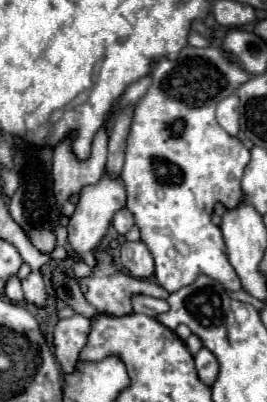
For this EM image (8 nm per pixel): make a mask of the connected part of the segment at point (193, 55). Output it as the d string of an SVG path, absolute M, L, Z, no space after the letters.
M186 46L182 48L182 52L178 54L178 58L174 60L168 60L168 58L162 58L154 72L152 72L152 84L148 88L148 92L140 98L140 102L134 106L134 116L132 116L132 126L130 126L130 134L128 134L128 140L126 140L126 162L124 162L124 170L122 170L122 182L126 186L126 192L128 192L128 202L126 202L126 208L134 214L136 218L136 226L140 228L140 240L148 246L148 250L152 252L154 256L154 262L156 262L156 282L166 288L168 292L176 292L178 288L184 288L188 284L192 284L196 280L198 274L206 274L214 280L218 280L220 284L224 284L224 288L228 292L238 292L240 290L240 280L238 276L234 274L234 268L230 266L228 262L228 256L226 256L226 244L222 240L222 230L212 224L212 210L214 210L214 204L216 202L222 202L226 200L224 204L228 204L226 208L236 208L238 202L240 202L240 196L242 196L242 188L240 188L240 182L242 182L242 174L244 174L244 168L246 164L250 162L250 150L238 140L238 138L232 138L228 136L220 124L216 122L216 106L220 100L224 100L226 96L232 96L232 92L238 90L238 86L242 86L246 80L250 80L250 74L248 72L242 72L242 68L238 68L238 60L230 60L230 56L226 56L226 52L222 52L220 48L218 50L200 50L200 48L192 48L192 46Z

